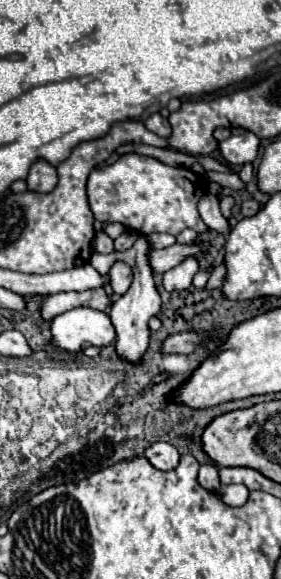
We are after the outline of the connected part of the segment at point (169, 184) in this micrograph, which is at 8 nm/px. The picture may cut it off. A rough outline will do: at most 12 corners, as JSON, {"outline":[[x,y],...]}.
{"outline":[[142,154],[88,176],[98,222],[204,232],[202,176]]}

